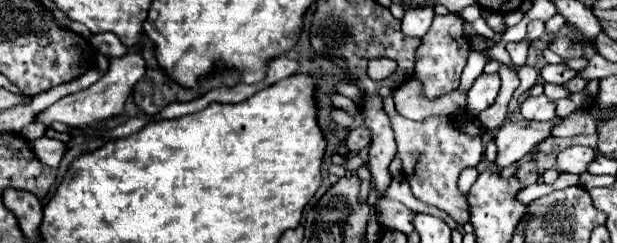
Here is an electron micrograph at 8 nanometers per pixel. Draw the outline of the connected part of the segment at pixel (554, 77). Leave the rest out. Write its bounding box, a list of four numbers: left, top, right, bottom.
[540,63,576,85]

